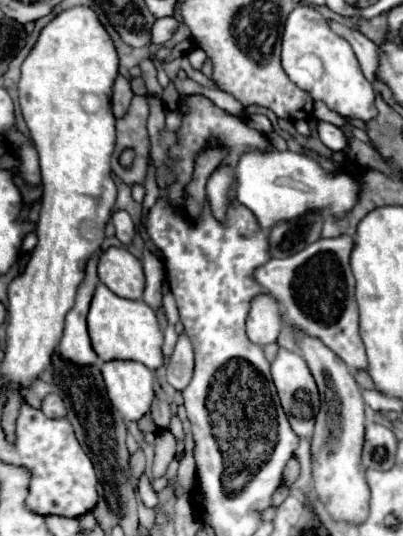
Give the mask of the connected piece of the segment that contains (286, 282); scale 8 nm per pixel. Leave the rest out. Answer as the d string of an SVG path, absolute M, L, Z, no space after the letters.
M340 235L336 239L318 239L310 247L286 259L270 259L254 269L254 279L282 305L282 331L278 345L298 351L296 331L320 339L332 349L352 373L368 369L368 357L358 333L358 307L354 299L354 277L350 271L350 251L354 239Z

